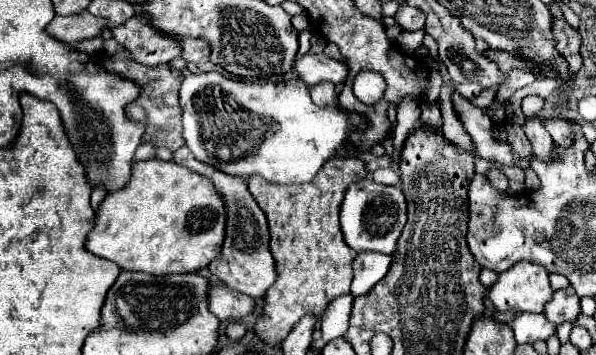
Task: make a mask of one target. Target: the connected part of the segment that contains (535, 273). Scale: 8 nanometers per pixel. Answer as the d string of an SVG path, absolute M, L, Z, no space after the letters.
M520 261L500 273L498 281L488 291L488 299L498 311L514 309L520 313L542 313L552 295L554 289L548 271L530 261Z

